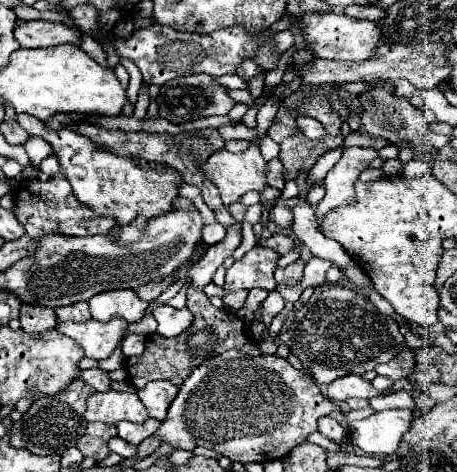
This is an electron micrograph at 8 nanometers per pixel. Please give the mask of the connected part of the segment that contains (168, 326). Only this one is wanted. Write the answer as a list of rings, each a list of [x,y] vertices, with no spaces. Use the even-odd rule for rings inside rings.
[[[171,305],[155,307],[153,317],[159,323],[157,333],[161,337],[175,337],[175,335],[183,333],[191,323],[191,311],[189,309],[173,309]]]

